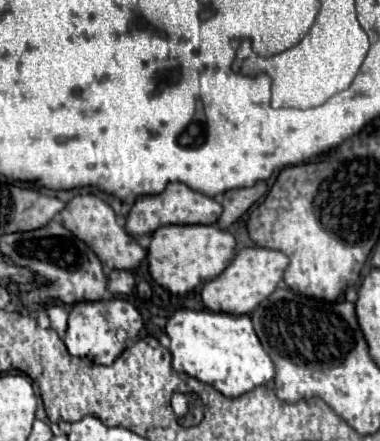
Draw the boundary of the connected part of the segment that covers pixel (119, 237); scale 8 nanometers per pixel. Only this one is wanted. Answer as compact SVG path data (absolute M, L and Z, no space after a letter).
M78 195L74 197L64 211L60 213L62 217L62 225L72 231L76 237L80 237L98 257L100 261L110 267L110 269L122 269L122 271L134 271L140 267L142 259L146 257L146 249L142 245L138 245L138 241L134 237L130 237L118 223L116 223L116 215L112 211L112 207L94 197L94 195Z

